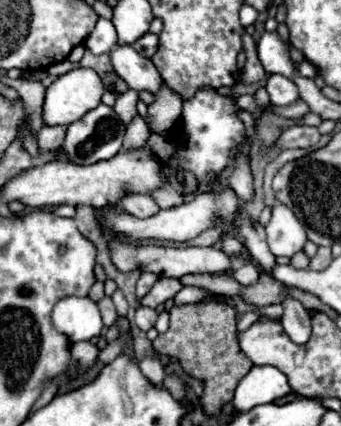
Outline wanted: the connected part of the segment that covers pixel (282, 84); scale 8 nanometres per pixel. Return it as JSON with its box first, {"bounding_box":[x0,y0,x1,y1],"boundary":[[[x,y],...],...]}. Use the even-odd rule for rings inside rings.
{"bounding_box":[266,74,300,106],"boundary":[[[272,74],[272,76],[268,78],[266,90],[268,90],[270,102],[272,102],[274,106],[290,106],[290,104],[294,104],[296,100],[300,100],[300,90],[298,90],[298,86],[296,86],[292,80],[288,80],[288,78],[280,76],[280,74]]]}

